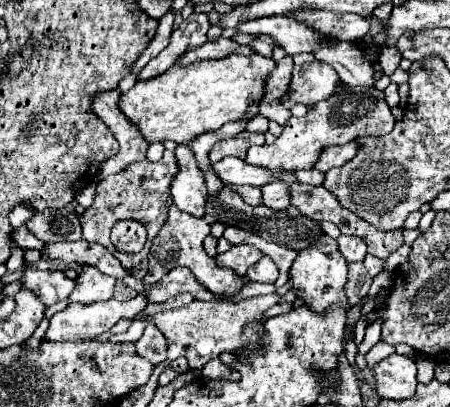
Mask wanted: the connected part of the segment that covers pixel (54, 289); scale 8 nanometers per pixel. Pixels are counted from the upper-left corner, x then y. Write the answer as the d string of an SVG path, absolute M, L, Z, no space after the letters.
M26 268L26 272L22 274L20 282L22 282L24 288L30 288L36 296L40 296L40 300L46 306L68 298L70 292L74 290L74 280L70 280L60 270L56 270L56 272L46 270L44 272L44 270Z

